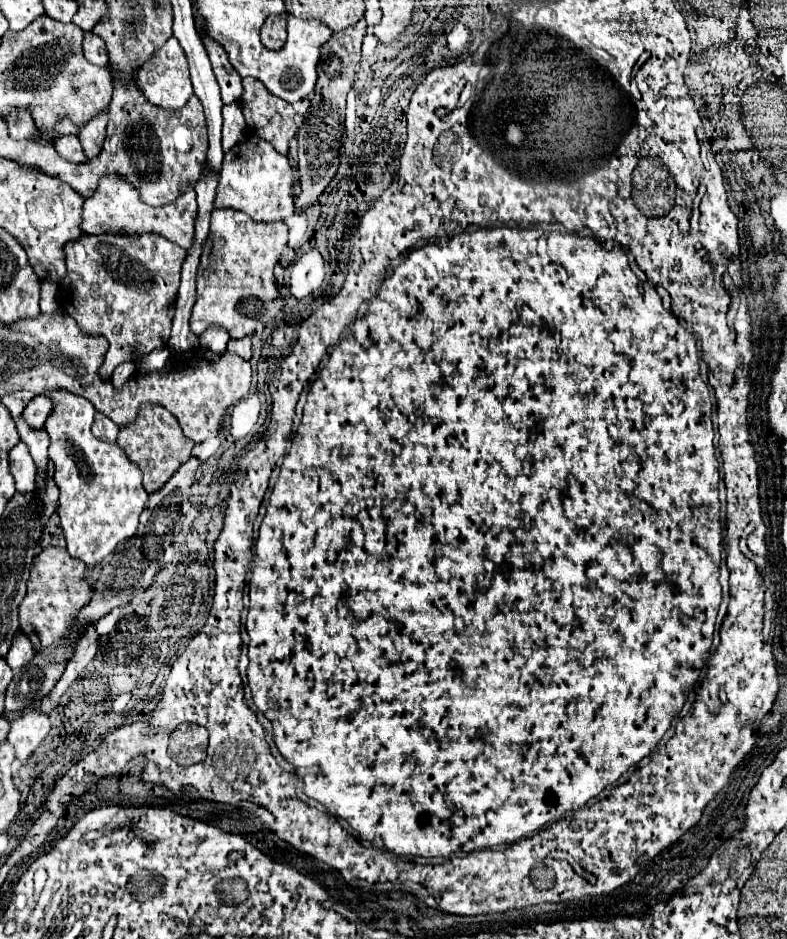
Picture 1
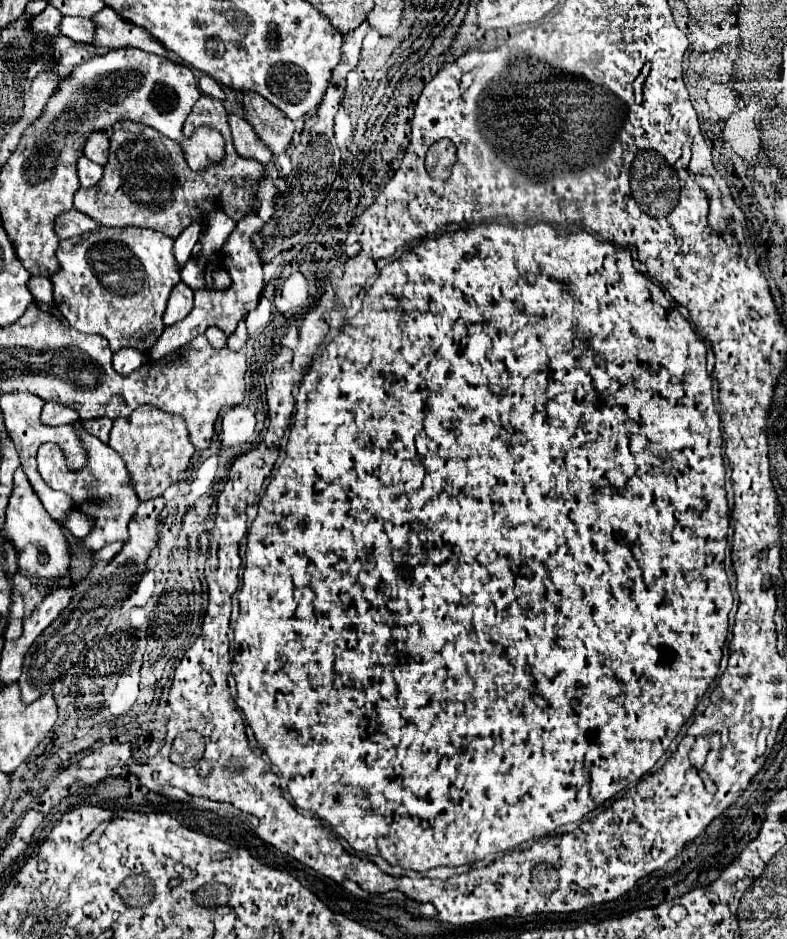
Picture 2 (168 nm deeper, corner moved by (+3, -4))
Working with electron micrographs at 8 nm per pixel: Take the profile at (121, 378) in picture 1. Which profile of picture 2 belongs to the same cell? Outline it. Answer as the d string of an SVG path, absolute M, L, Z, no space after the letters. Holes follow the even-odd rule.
M117 351L117 355L113 355L113 369L119 375L129 375L143 363L145 355L141 355L141 351Z

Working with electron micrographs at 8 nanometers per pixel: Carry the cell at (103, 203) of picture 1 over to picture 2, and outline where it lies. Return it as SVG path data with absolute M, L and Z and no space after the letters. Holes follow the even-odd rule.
M77 209L65 211L65 215L57 217L59 239L71 239L71 237L77 237L83 233L91 233L91 231L97 231L97 227L99 227L99 223L95 219L91 219L89 215L81 213Z

